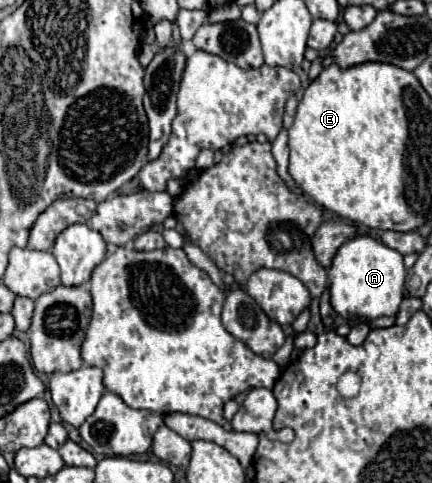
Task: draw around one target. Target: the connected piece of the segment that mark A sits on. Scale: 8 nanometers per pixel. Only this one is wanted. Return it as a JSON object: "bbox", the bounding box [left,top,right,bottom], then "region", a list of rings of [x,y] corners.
{"bbox":[328,236,406,320],"region":[[[358,236],[344,242],[332,260],[328,276],[330,304],[342,318],[360,316],[364,320],[374,320],[380,316],[396,316],[404,298],[406,268],[402,254],[370,236]]]}

